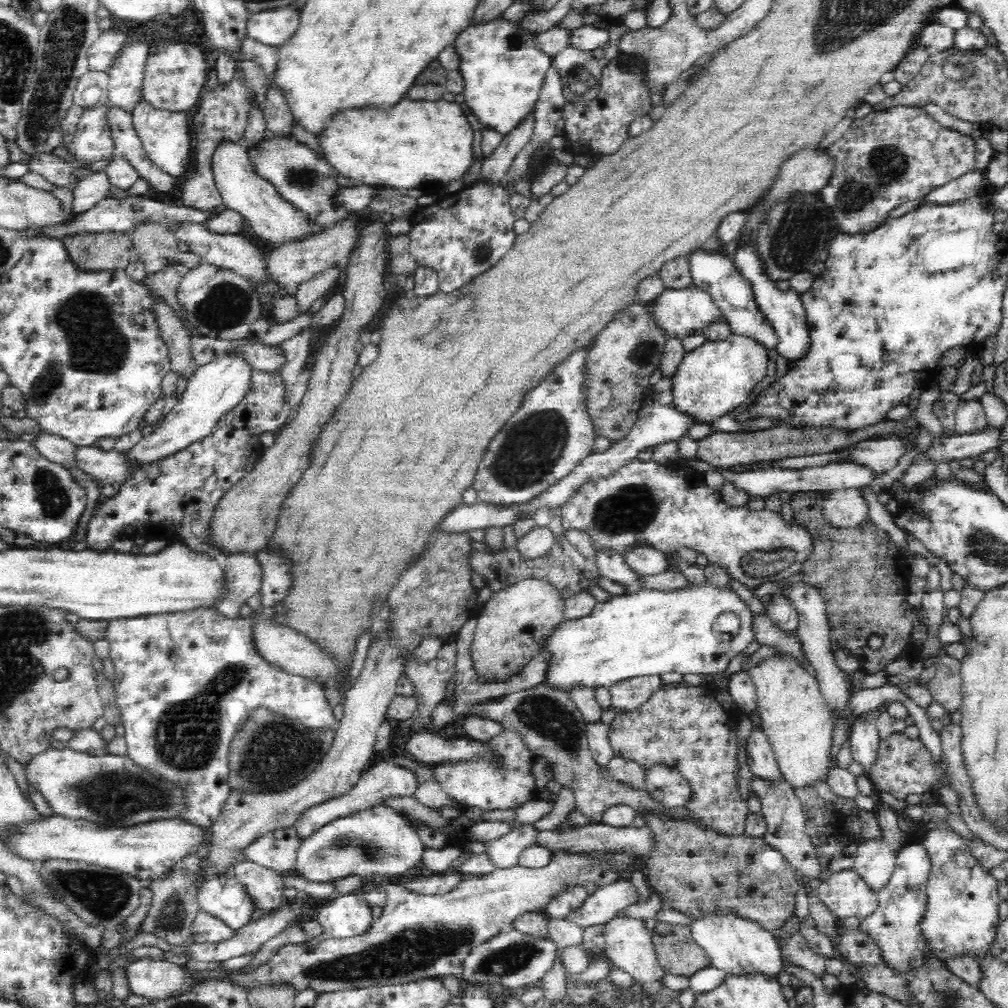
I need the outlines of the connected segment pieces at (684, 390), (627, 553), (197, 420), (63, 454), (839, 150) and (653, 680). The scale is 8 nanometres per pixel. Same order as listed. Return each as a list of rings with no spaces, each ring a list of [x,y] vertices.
[[[741,334],[722,340],[705,339],[704,344],[688,351],[671,378],[673,403],[678,410],[695,416],[697,424],[717,420],[746,404],[752,388],[766,375],[768,348]]]
[[[647,545],[629,547],[621,555],[624,563],[638,575],[661,574],[669,567],[665,554]]]
[[[232,353],[197,367],[194,374],[183,382],[176,406],[155,425],[155,431],[142,437],[128,452],[122,453],[126,467],[130,469],[130,476],[136,469],[160,462],[187,449],[193,442],[206,438],[218,420],[244,398],[250,386],[250,372],[250,365]]]
[[[41,433],[37,434],[36,440],[30,444],[32,447],[36,447],[38,453],[50,462],[70,469],[76,467],[74,450],[77,446],[72,445],[70,441],[55,434]]]
[[[894,106],[872,111],[862,120],[854,120],[844,136],[829,147],[835,158],[835,173],[828,185],[818,193],[830,208],[834,220],[842,224],[844,234],[864,234],[886,222],[888,214],[908,200],[920,200],[936,188],[975,170],[975,139],[943,127],[923,107]]]
[[[658,675],[634,677],[612,684],[609,688],[611,706],[616,710],[636,710],[658,690],[661,684]]]

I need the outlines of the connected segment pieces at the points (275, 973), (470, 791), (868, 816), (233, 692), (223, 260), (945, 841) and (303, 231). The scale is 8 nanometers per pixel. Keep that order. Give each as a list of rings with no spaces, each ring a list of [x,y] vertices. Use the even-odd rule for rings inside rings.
[[[552,853],[551,859],[548,865],[544,866],[544,868],[539,869],[529,869],[524,868],[520,865],[511,866],[510,868],[503,869],[494,869],[492,872],[483,875],[471,875],[467,874],[465,877],[450,891],[448,894],[443,895],[425,895],[425,894],[416,894],[411,890],[408,890],[405,886],[401,886],[400,884],[391,884],[387,883],[384,886],[384,891],[386,892],[385,896],[387,897],[386,902],[383,905],[383,911],[381,915],[372,923],[370,930],[366,934],[361,934],[360,936],[355,936],[352,938],[329,938],[324,939],[319,942],[312,950],[308,950],[308,947],[305,943],[283,943],[281,947],[277,950],[277,953],[271,957],[269,961],[266,963],[262,963],[258,965],[255,969],[250,969],[249,971],[240,971],[240,970],[229,970],[231,975],[228,977],[235,984],[241,984],[242,986],[247,987],[252,986],[252,984],[282,984],[282,982],[287,982],[291,984],[297,991],[304,990],[306,986],[309,986],[312,990],[318,993],[326,993],[332,992],[336,990],[350,990],[352,988],[360,988],[360,987],[368,987],[374,986],[376,984],[384,984],[384,983],[407,983],[412,982],[414,980],[418,980],[420,978],[444,978],[451,976],[457,980],[461,980],[463,977],[463,962],[467,957],[467,954],[471,951],[471,948],[475,946],[480,946],[483,942],[488,942],[490,938],[496,936],[501,931],[506,930],[513,924],[513,920],[520,916],[524,916],[526,913],[543,913],[544,909],[548,906],[548,902],[560,892],[560,890],[566,890],[568,886],[584,886],[588,887],[588,884],[596,884],[598,887],[606,886],[606,884],[612,884],[620,880],[620,874],[614,873],[614,871],[610,871],[610,869],[606,869],[604,865],[598,865],[597,867],[590,867],[588,862],[588,856],[592,856],[590,853],[582,853],[582,854],[566,854],[566,853]]]
[[[500,730],[494,738],[482,741],[488,747],[488,756],[484,758],[470,758],[470,760],[454,760],[454,762],[442,762],[430,765],[430,773],[434,780],[440,784],[444,793],[453,802],[458,802],[462,809],[478,807],[482,811],[518,809],[522,804],[535,801],[538,796],[534,776],[532,775],[532,761],[535,759],[533,752],[524,744],[517,732],[512,730]]]
[[[820,781],[812,786],[803,789],[795,789],[797,798],[801,801],[801,806],[806,817],[806,834],[810,837],[816,857],[820,863],[820,882],[828,880],[832,874],[841,870],[850,870],[854,866],[857,855],[857,848],[865,840],[882,838],[881,828],[874,811],[866,812],[856,806],[854,800],[846,800],[832,792],[826,781]],[[856,818],[856,822],[852,822]],[[848,821],[848,831],[841,829],[841,825]],[[860,826],[862,826],[860,830]]]
[[[265,550],[256,553],[255,558],[262,570],[259,591],[262,607],[253,615],[232,619],[214,608],[197,607],[182,612],[178,610],[166,614],[117,618],[108,621],[105,634],[110,645],[110,658],[115,667],[112,683],[125,730],[126,754],[135,765],[148,771],[153,777],[180,787],[185,810],[180,812],[178,817],[188,824],[204,829],[216,822],[232,791],[227,783],[228,746],[254,708],[265,706],[276,714],[299,720],[308,728],[339,727],[339,721],[332,714],[332,707],[326,700],[325,688],[306,677],[279,671],[263,661],[254,647],[252,622],[273,618],[273,607],[280,603],[290,590],[288,564],[284,564],[280,556],[269,554]]]
[[[180,222],[172,226],[172,232],[178,241],[186,242],[190,247],[190,253],[198,254],[204,262],[214,266],[228,268],[240,276],[247,277],[253,282],[272,282],[264,269],[263,251],[250,243],[248,239],[238,234],[214,234],[207,229],[205,223]]]
[[[936,821],[936,828],[929,829],[922,840],[931,860],[931,871],[926,887],[927,909],[921,929],[930,950],[938,958],[945,961],[956,954],[971,954],[977,959],[991,950],[997,933],[1000,922],[999,881],[990,872],[980,869],[964,839],[948,825]]]
[[[244,137],[238,143],[222,143],[220,148],[215,150],[212,166],[214,181],[222,202],[228,209],[235,210],[246,218],[254,234],[258,234],[264,242],[279,246],[289,242],[303,241],[324,230],[314,224],[313,220],[308,220],[305,212],[280,195],[272,183],[256,175],[246,152]]]

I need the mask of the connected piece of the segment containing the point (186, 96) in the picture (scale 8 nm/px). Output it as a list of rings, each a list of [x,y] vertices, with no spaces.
[[[196,44],[151,46],[143,75],[143,99],[158,110],[185,113],[198,103],[206,88],[206,76],[206,58]]]

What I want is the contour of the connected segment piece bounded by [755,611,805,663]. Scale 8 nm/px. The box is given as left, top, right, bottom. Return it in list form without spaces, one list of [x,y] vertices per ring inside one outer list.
[[[756,612],[755,624],[755,640],[760,644],[769,644],[775,646],[778,650],[784,650],[787,656],[791,656],[798,663],[805,662],[803,650],[800,649],[800,641],[794,635],[788,635],[786,631],[781,631],[772,624],[768,615],[764,612]]]

